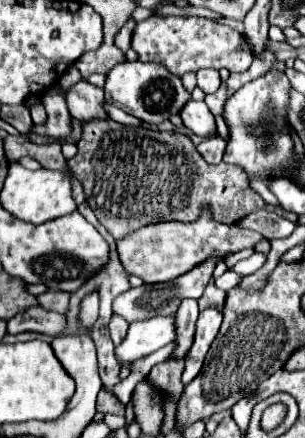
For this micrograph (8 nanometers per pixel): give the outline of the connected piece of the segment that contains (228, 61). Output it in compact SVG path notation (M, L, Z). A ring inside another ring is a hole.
M148 17L140 21L132 35L132 49L140 55L142 61L158 61L166 65L166 69L178 77L186 71L196 71L200 67L212 69L230 69L244 71L252 63L252 51L248 47L240 49L242 33L218 25L210 19L200 17Z

